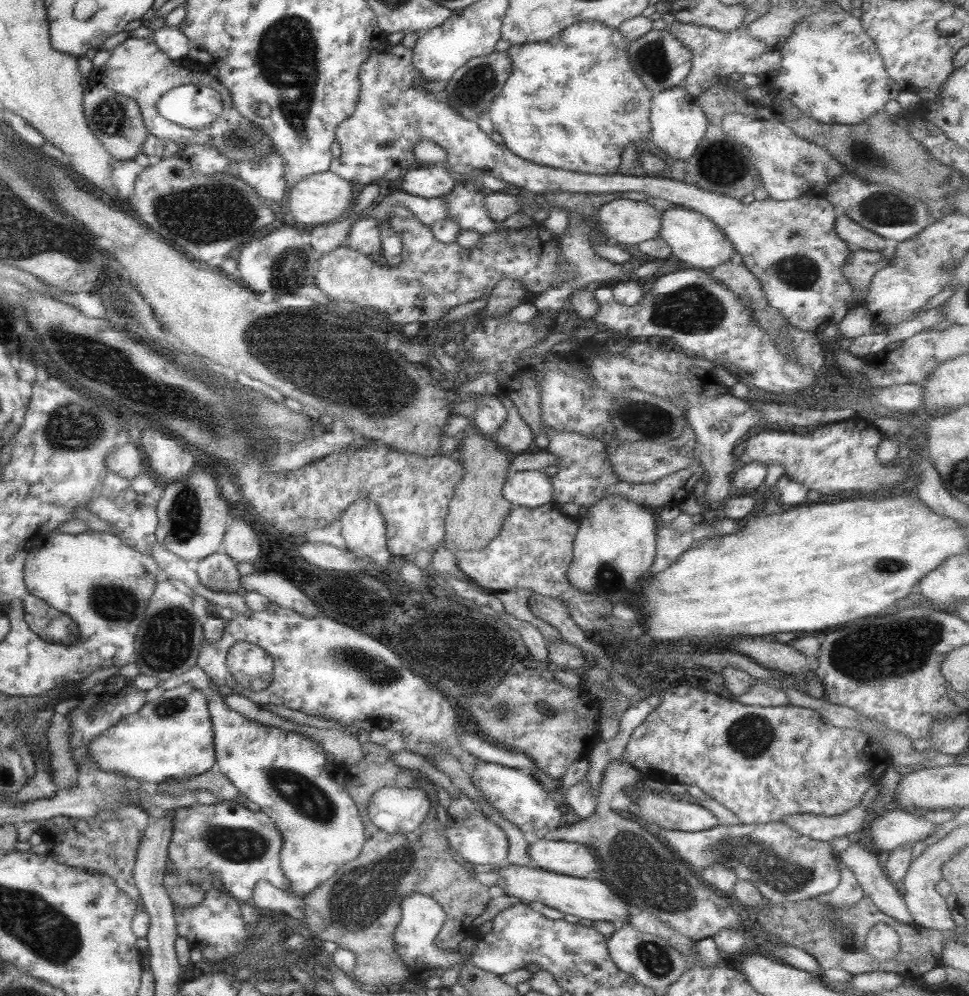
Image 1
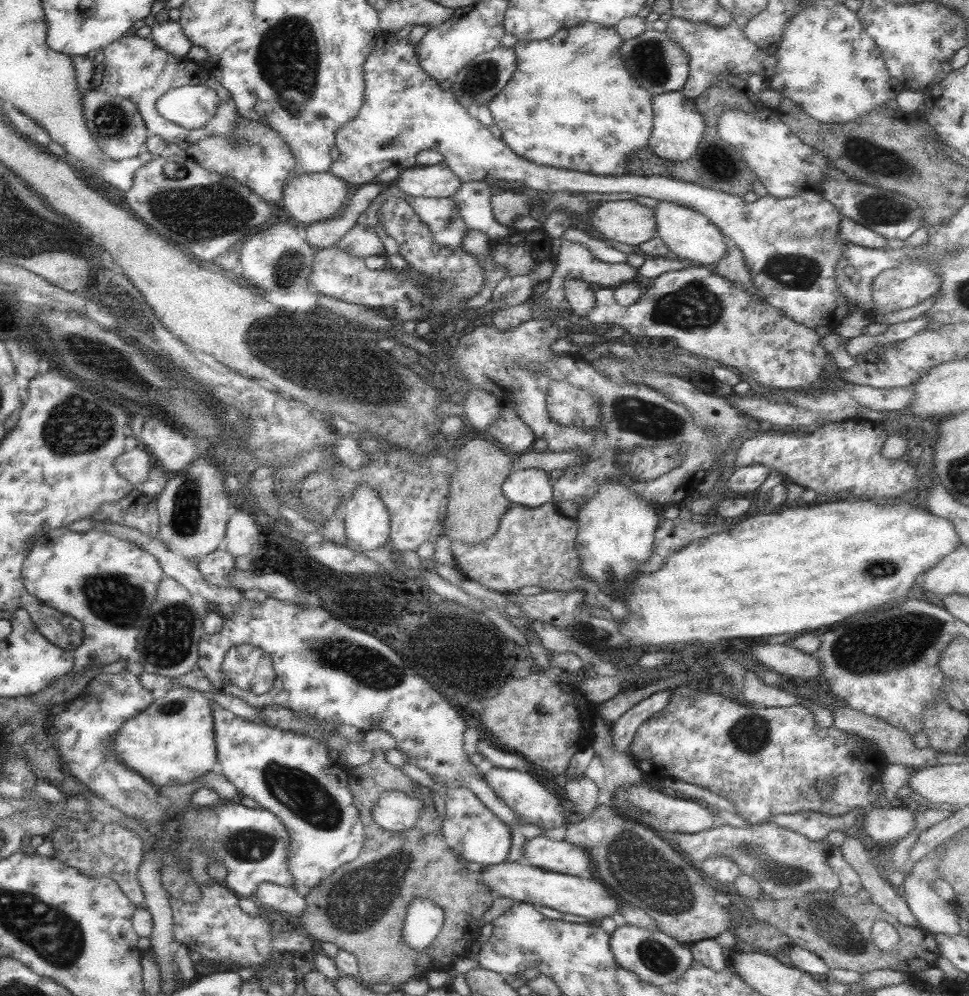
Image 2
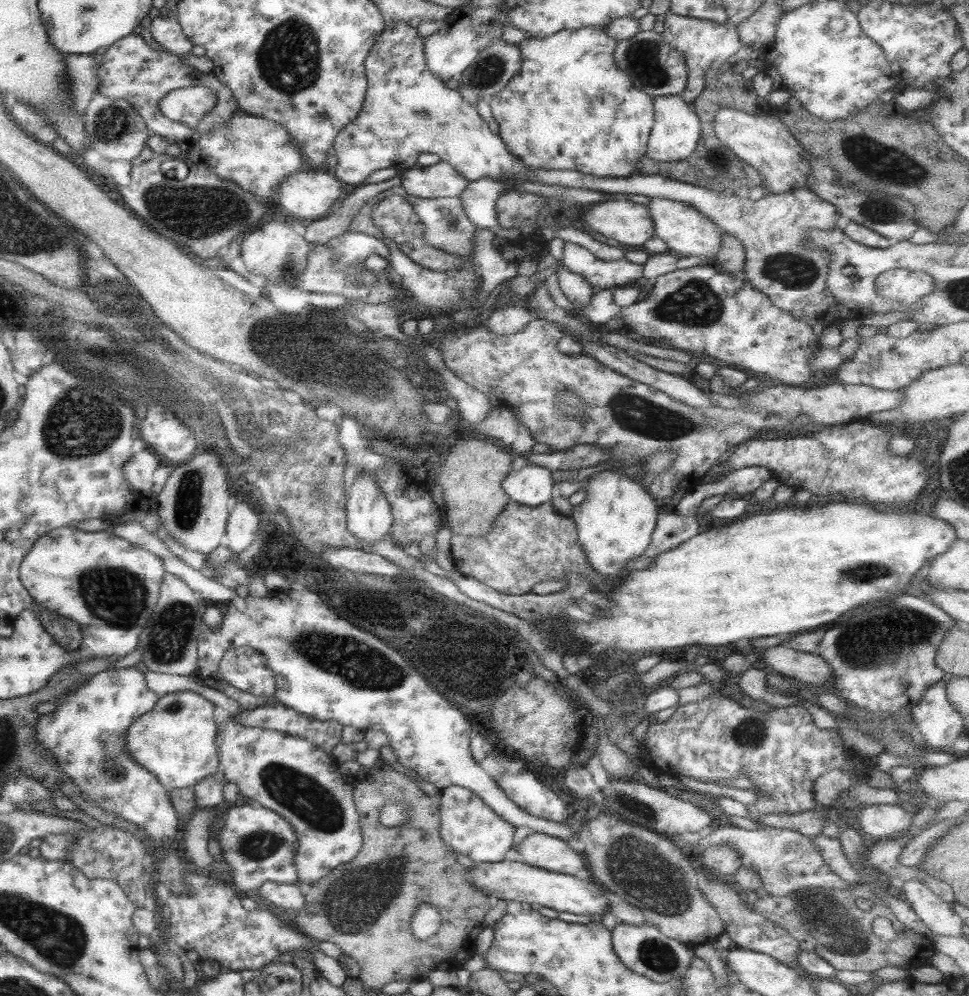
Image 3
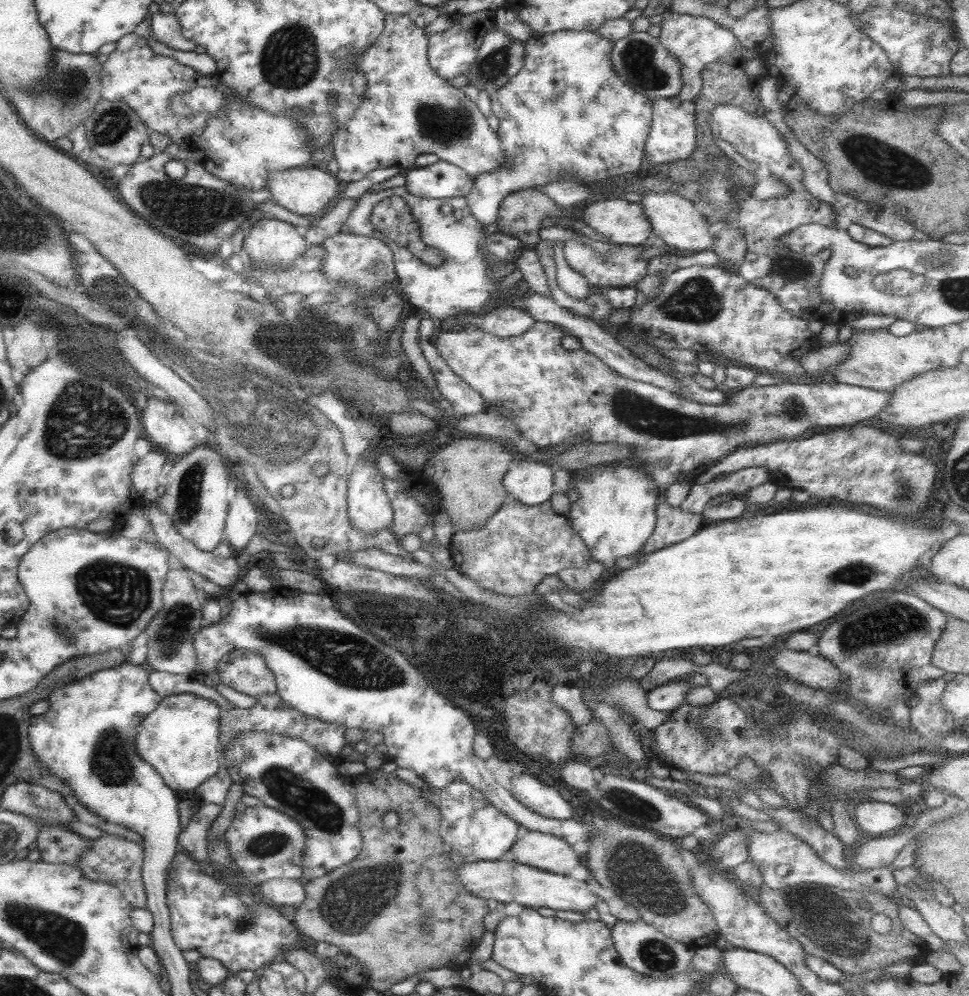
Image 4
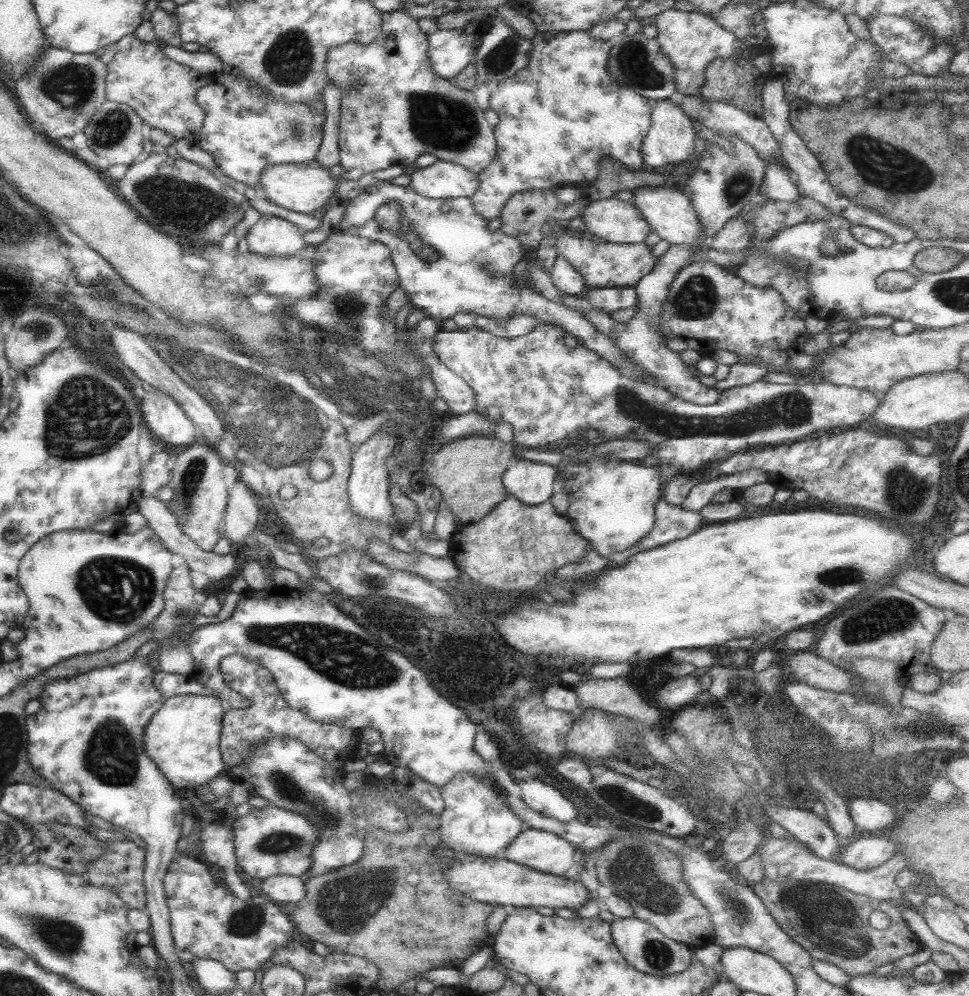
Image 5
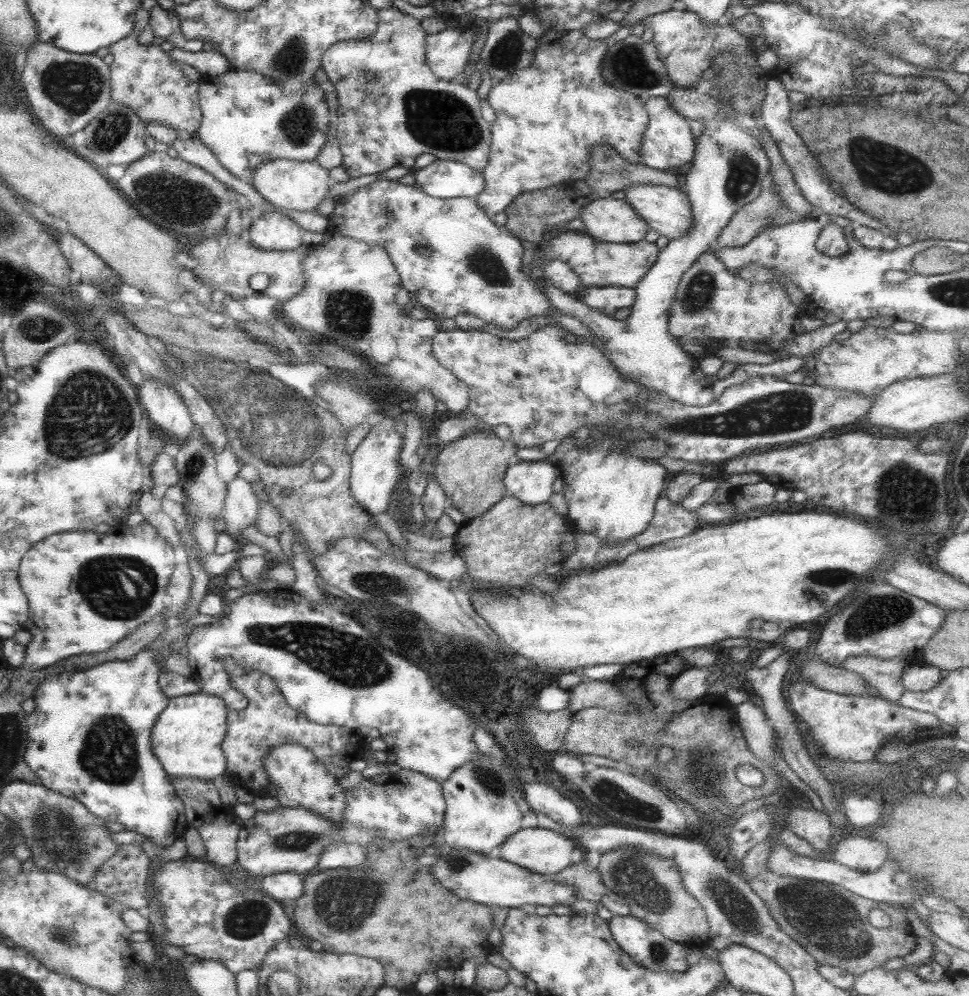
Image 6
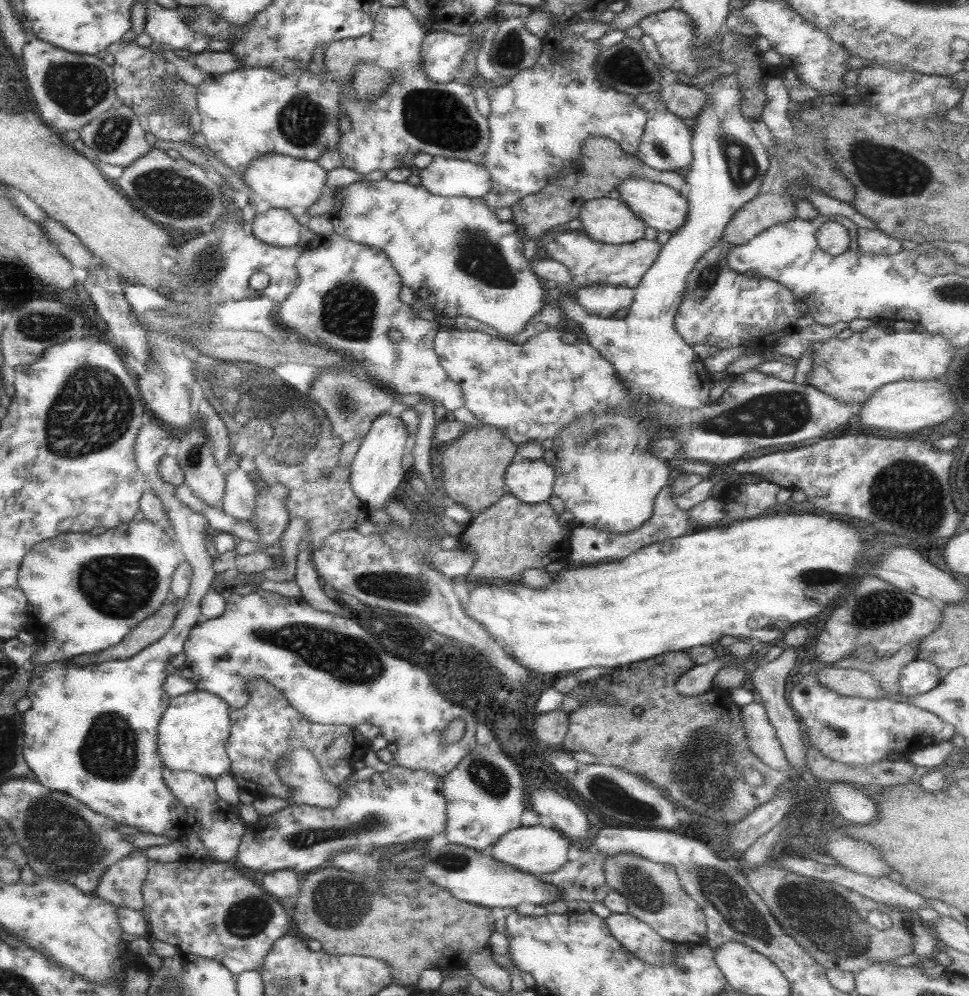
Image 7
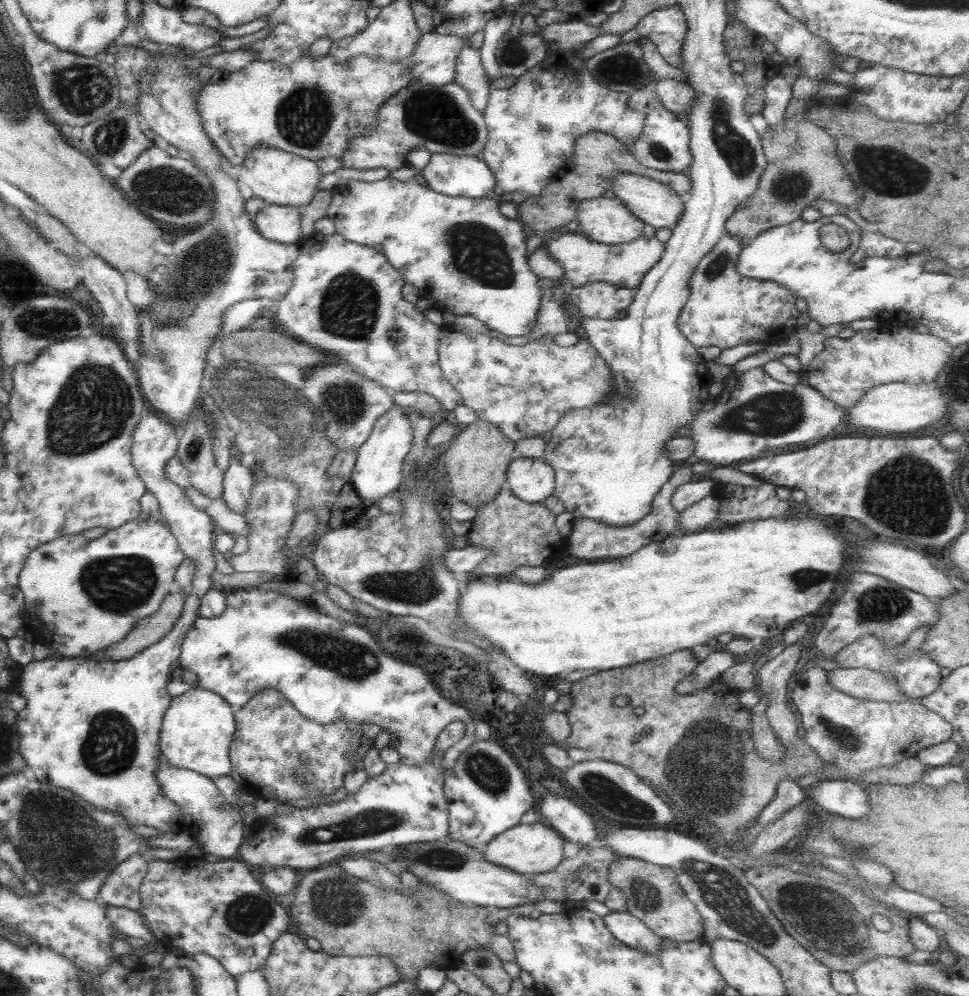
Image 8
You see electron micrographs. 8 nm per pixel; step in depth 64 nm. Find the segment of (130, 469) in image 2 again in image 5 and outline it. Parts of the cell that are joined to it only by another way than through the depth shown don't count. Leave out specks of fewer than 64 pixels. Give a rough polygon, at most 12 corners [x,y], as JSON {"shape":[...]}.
{"shape":[[165,450],[152,453],[139,471],[141,497],[171,480]]}

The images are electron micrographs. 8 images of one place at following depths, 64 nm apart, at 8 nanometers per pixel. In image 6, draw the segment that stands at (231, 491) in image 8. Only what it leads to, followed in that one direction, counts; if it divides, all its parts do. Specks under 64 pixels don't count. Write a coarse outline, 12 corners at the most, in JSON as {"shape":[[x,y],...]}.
{"shape":[[238,474],[226,484],[216,525],[240,541],[253,525],[258,500]]}

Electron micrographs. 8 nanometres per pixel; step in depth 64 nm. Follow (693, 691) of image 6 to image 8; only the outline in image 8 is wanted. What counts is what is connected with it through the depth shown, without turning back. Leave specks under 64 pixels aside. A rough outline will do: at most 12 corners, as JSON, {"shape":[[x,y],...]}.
{"shape":[[713,650],[692,676],[675,685],[682,695],[704,687],[741,658]]}

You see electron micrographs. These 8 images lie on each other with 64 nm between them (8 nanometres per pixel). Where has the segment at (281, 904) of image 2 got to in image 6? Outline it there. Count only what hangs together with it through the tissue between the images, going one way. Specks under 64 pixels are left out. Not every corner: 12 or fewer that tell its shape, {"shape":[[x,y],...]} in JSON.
{"shape":[[291,872],[260,878],[274,901],[299,898],[303,877]]}

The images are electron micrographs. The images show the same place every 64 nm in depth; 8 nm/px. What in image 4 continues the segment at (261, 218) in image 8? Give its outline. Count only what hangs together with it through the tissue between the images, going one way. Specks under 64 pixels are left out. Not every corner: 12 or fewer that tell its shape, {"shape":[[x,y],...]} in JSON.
{"shape":[[256,217],[242,246],[286,269],[310,244],[289,223]]}

